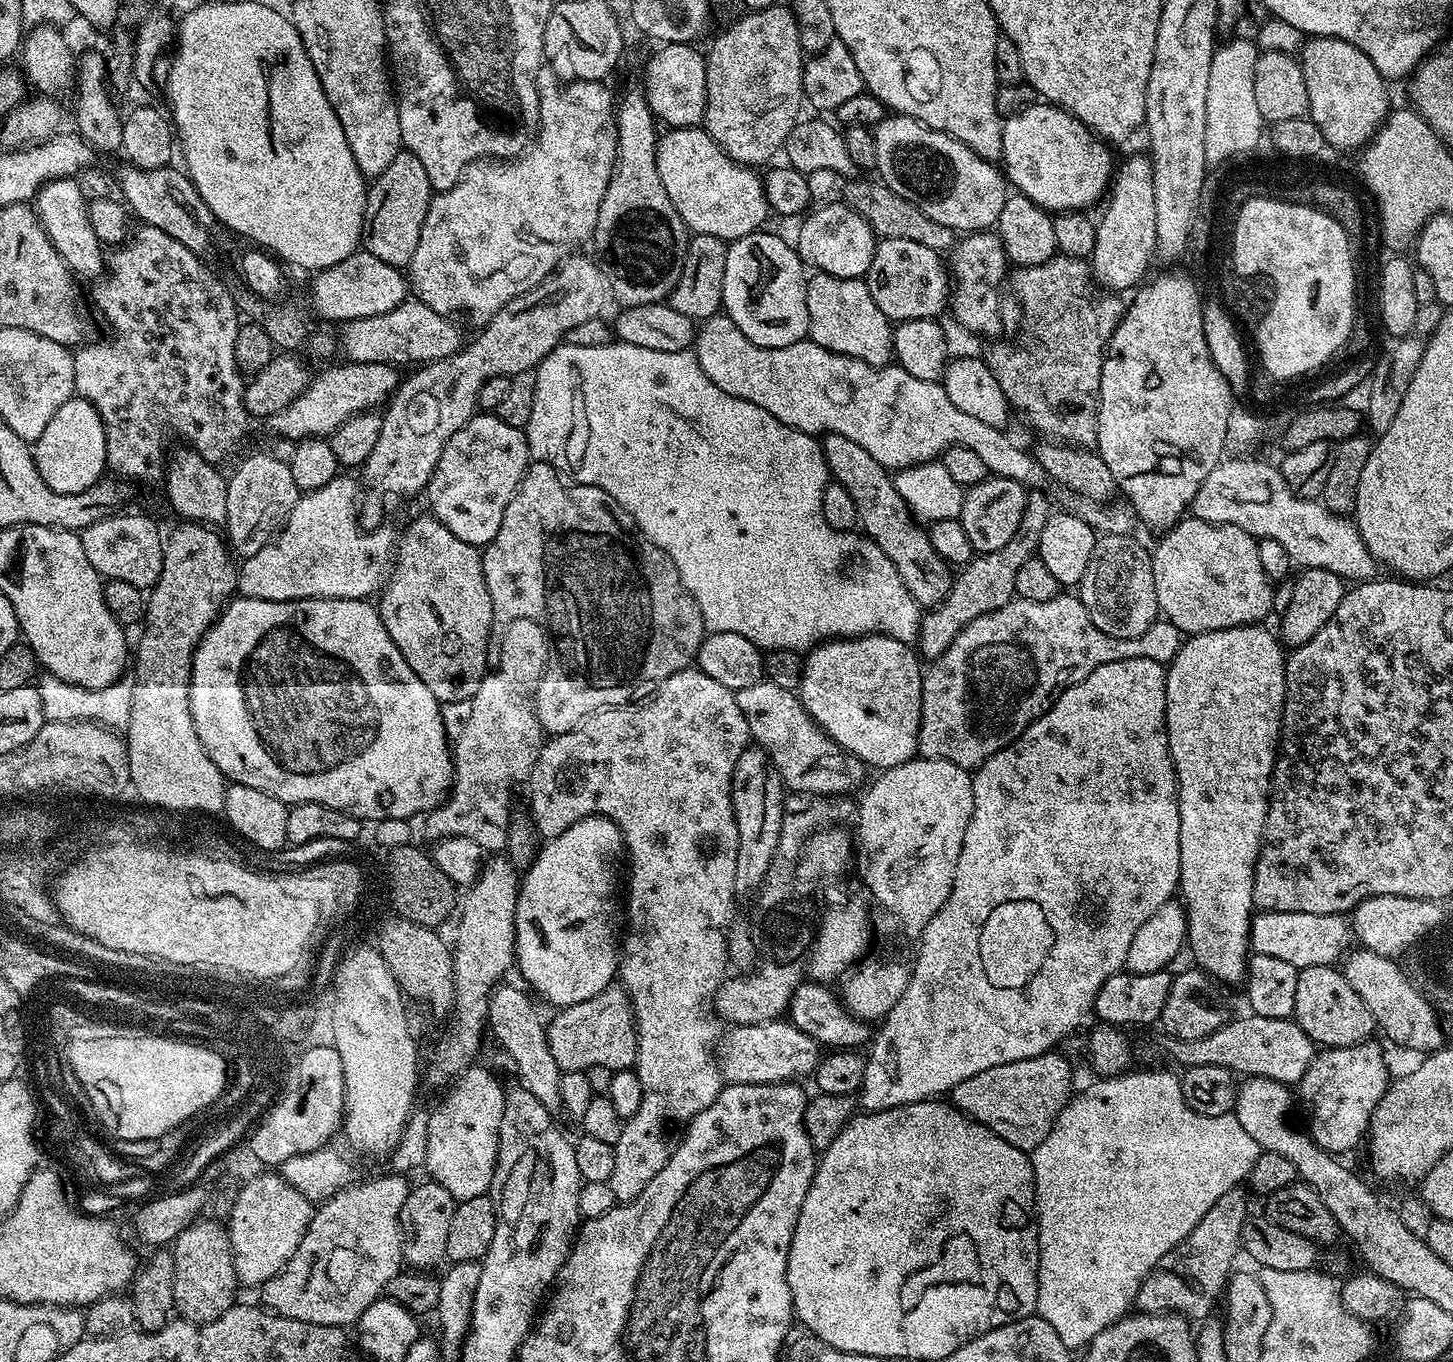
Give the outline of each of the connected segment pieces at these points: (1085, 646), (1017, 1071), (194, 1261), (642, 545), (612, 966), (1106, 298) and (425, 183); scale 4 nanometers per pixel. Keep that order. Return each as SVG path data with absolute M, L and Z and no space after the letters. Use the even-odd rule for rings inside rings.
M1061 594L1050 598L1046 602L1034 602L1033 600L1014 598L1006 606L1002 606L990 614L982 614L978 618L974 618L974 622L966 625L956 635L954 642L950 642L948 649L939 658L927 665L926 671L922 676L922 710L920 711L920 733L918 734L919 755L929 760L954 762L963 768L975 770L981 764L985 764L994 754L998 754L998 750L1002 750L1007 744L1018 739L1043 712L1050 711L1052 704L1067 688L1074 686L1078 682L1082 682L1082 678L1086 678L1086 674L1090 674L1098 666L1102 666L1106 662L1122 662L1126 658L1142 658L1143 656L1151 660L1157 660L1160 664L1167 665L1168 661L1174 658L1174 654L1180 648L1181 643L1182 634L1180 631L1171 622L1163 618L1157 619L1156 623L1151 628L1146 629L1141 636L1135 636L1134 638L1114 638L1110 634L1098 630L1098 626L1094 626L1094 622L1090 622L1090 614L1080 600L1079 595L1076 594L1072 594L1072 596Z
M1053 1050L1022 1062L990 1066L990 1070L974 1074L974 1078L966 1078L966 1082L958 1082L950 1093L951 1103L979 1124L994 1130L994 1134L1006 1138L1010 1146L1030 1154L1050 1134L1058 1114L1074 1095L1072 1068L1067 1058L1058 1053Z
M197 1218L178 1234L170 1251L174 1258L174 1312L191 1324L209 1324L238 1303L238 1283L231 1252L229 1229L216 1220Z
M529 463L522 482L510 498L510 506L506 506L506 514L502 514L502 526L498 526L498 534L494 534L492 541L482 548L482 574L486 578L486 590L490 590L490 602L494 610L493 629L503 630L517 622L531 622L547 631L550 641L548 665L544 668L544 677L535 685L534 707L536 717L549 737L574 730L583 720L604 708L617 708L651 697L660 684L670 678L670 674L678 674L695 661L706 635L702 610L698 610L698 602L686 590L671 558L641 534L634 518L630 518L630 514L622 510L622 506L618 506L618 502L614 502L606 490L575 482L564 485L564 480L565 477L549 464Z
M587 816L574 822L570 830L562 830L562 834L547 841L519 881L515 967L518 972L520 968L524 975L523 983L537 997L540 995L546 1003L553 1004L553 1009L586 1002L586 998L594 998L594 994L606 990L606 986L617 979L622 947L622 912L616 909L616 879L620 876L625 852L624 839L614 821L605 816Z
M1059 254L1051 256L1050 259L1048 259L1048 261L1045 264L1039 264L1038 266L1026 266L1025 268L1019 266L1013 267L1010 272L1010 284L1011 280L1012 280L1012 292L1014 295L1017 296L1018 299L1020 299L1020 308L1022 311L1024 311L1024 320L1026 323L1028 323L1029 330L1032 331L1032 333L1030 333L1028 336L1029 344L994 344L998 342L992 342L989 343L992 345L990 345L989 348L985 350L985 352L982 352L982 359L984 363L988 365L990 371L992 371L992 373L994 374L994 378L998 382L998 386L1002 386L1002 390L1004 391L1004 397L1007 398L1009 405L1011 405L1011 407L1015 409L1015 411L1017 408L1017 410L1020 411L1021 414L1024 415L1025 418L1028 419L1029 422L1032 423L1033 426L1036 427L1038 431L1045 432L1045 434L1048 435L1045 437L1051 438L1053 441L1056 442L1063 442L1065 444L1074 444L1078 448L1092 448L1093 445L1095 445L1096 443L1096 435L1098 434L1098 418L1096 417L1096 407L1098 406L1098 402L1100 401L1100 383L1102 382L1102 362L1104 361L1104 357L1108 351L1108 343L1110 342L1110 338L1114 334L1114 330L1120 324L1120 319L1124 316L1124 310L1126 307L1125 301L1123 302L1120 301L1121 297L1111 290L1097 290L1094 287L1092 269L1090 267L1088 260L1079 260L1078 258L1070 258L1069 256L1062 256Z
M407 150L401 152L386 166L380 176L371 181L368 189L368 201L364 207L363 251L382 258L390 266L407 269L414 250L418 250L418 238L422 238L422 222L426 222L426 210L434 193L430 178L426 178L426 169L414 154Z

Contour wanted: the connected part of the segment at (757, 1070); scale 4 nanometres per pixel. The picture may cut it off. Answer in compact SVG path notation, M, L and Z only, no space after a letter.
M787 1019L765 1024L737 1024L723 1033L718 1045L721 1077L730 1084L786 1084L799 1081L799 1076L811 1077L822 1055L821 1045L810 1034L802 1034Z

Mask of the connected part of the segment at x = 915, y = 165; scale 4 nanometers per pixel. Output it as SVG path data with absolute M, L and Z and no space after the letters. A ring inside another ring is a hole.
M899 114L885 115L874 128L875 171L894 194L906 198L926 218L940 222L957 234L971 234L991 229L1002 214L1002 206L1010 195L1010 185L1001 169L991 160L984 160L954 137L919 124L914 118Z

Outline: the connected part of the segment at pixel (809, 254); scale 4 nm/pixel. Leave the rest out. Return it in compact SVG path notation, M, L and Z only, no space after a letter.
M828 202L815 210L809 211L799 221L800 229L796 232L794 247L800 259L809 269L825 272L834 278L859 280L867 277L870 262L874 262L874 250L878 237L871 226L855 210L843 202Z

